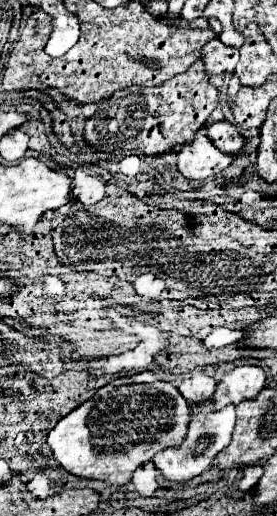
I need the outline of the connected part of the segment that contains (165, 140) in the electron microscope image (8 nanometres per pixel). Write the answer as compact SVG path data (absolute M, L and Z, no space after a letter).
M203 60L195 62L187 72L173 76L171 80L145 88L129 86L115 92L111 98L99 102L99 110L85 122L83 138L95 150L141 150L143 154L161 154L191 142L195 132L205 126L207 118L215 110L219 90L209 82Z

